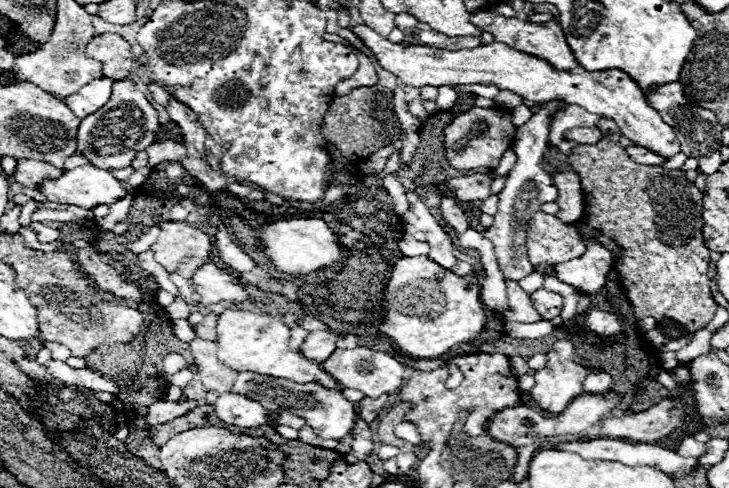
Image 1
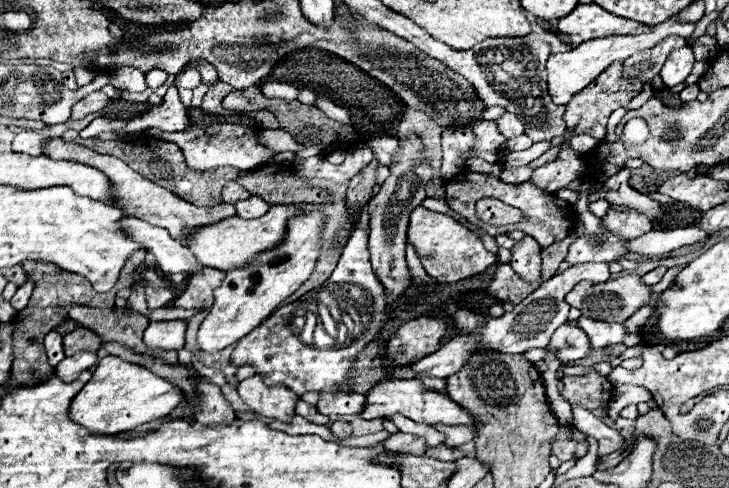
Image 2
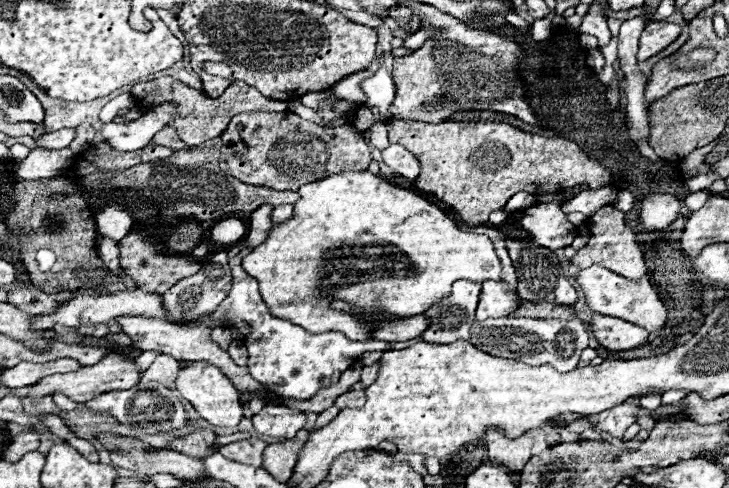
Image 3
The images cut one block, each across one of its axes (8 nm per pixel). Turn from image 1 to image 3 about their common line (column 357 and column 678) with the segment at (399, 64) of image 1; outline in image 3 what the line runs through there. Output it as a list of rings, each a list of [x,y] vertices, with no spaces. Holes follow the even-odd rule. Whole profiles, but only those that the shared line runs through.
[[[650,22],[642,36],[640,36],[640,50],[638,50],[638,60],[648,60],[650,56],[658,54],[664,50],[668,44],[672,44],[680,34],[678,24],[670,22]]]

